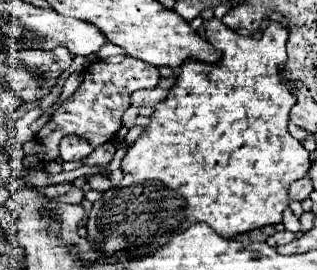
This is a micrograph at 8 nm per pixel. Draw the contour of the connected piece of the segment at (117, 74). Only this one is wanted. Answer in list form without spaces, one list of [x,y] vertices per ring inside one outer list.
[[[126,56],[122,64],[110,64],[104,60],[92,62],[82,76],[82,84],[76,88],[76,92],[52,114],[52,118],[38,130],[36,140],[40,146],[44,146],[44,158],[56,160],[58,158],[58,144],[64,136],[76,134],[88,140],[94,148],[100,144],[106,144],[114,140],[116,132],[120,130],[120,118],[122,112],[130,106],[132,92],[140,88],[156,88],[160,84],[160,68],[154,64],[148,64],[138,58]]]

